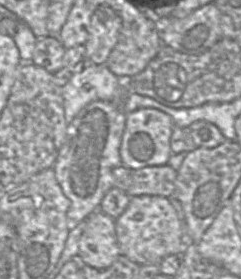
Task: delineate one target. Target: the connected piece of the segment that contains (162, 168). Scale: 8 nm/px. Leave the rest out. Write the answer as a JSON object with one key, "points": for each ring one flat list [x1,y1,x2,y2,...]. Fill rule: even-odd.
{"points":[[170,165,146,166,132,172,132,183,126,191,130,197,158,195,170,198,176,187,177,170]]}

